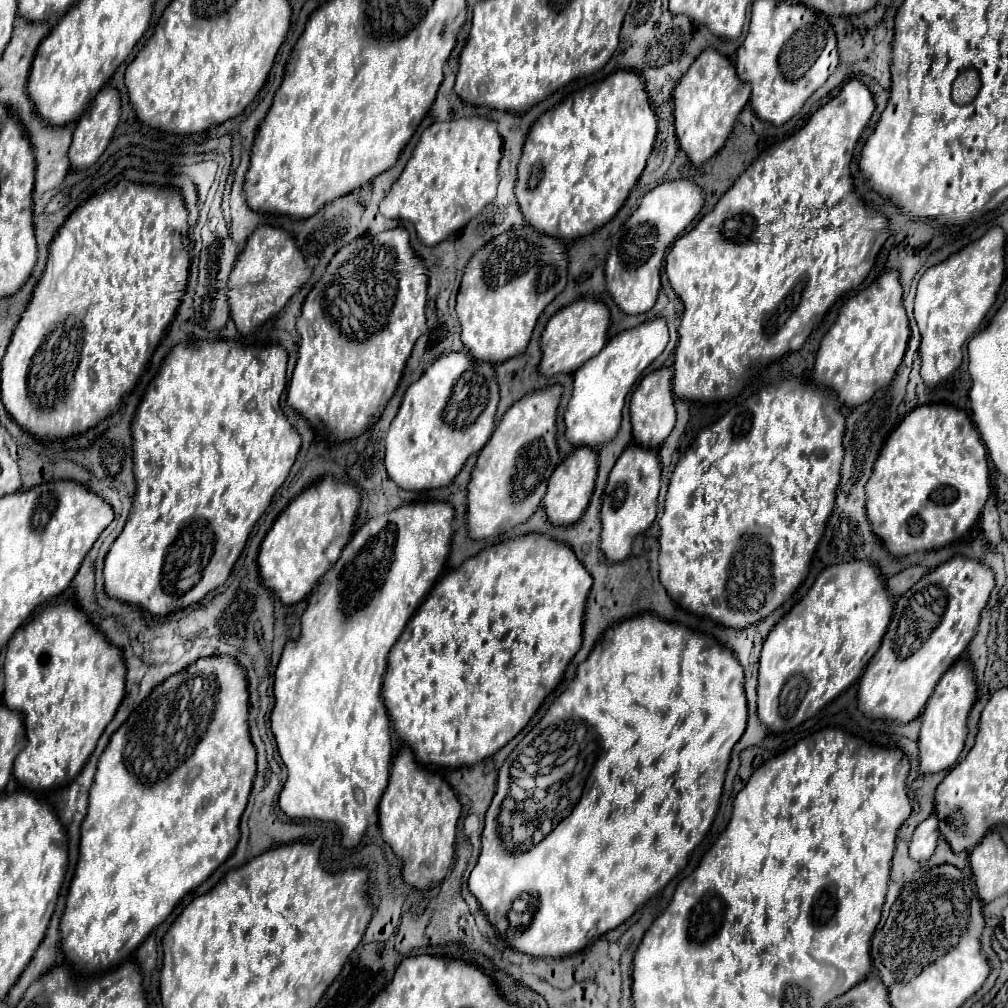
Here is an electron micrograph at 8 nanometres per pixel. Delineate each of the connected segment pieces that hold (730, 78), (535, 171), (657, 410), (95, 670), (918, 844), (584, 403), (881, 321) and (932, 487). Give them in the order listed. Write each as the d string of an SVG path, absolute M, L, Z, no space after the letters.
M706 48L688 72L680 78L674 88L674 120L676 120L676 138L680 148L688 154L694 164L702 164L714 156L730 136L734 122L740 110L750 98L751 87L740 81L734 64L718 54L714 48Z
M616 70L616 72L612 72L608 78L604 78L602 82L592 84L592 86L588 86L588 88L576 92L574 96L566 98L566 100L560 102L558 106L546 110L546 112L532 124L532 128L530 128L530 132L528 132L528 138L526 138L526 144L524 144L524 152L522 152L520 164L518 164L516 198L518 198L518 204L520 204L520 210L522 210L524 218L526 218L534 228L538 228L540 232L544 232L544 234L548 234L548 236L554 236L554 238L574 240L574 238L592 234L592 232L598 230L600 226L608 224L608 222L616 216L616 212L622 208L624 200L628 198L630 190L632 190L634 184L638 182L642 170L646 168L646 160L648 160L648 156L650 156L650 152L652 152L654 138L656 138L656 114L654 114L654 110L652 110L648 92L644 90L644 78L640 78L640 74L636 74L634 70Z
M660 368L638 384L630 398L630 416L632 416L632 434L634 442L642 448L658 448L674 428L676 410L674 410L674 392L672 392L672 370Z
M74 602L46 606L10 638L6 648L4 672L4 704L10 710L22 712L26 716L24 724L28 742L14 762L16 780L30 790L70 784L80 774L86 758L96 748L100 734L110 724L124 698L126 664L120 648L112 646L108 638L100 634L100 630Z
M934 812L914 830L914 836L910 840L910 858L916 862L926 862L934 854L938 838L940 838L938 816Z
M666 318L648 320L636 328L624 330L614 336L598 356L590 358L574 372L574 392L564 414L566 438L574 446L600 446L616 436L622 422L622 408L628 392L632 390L640 374L662 354L666 344Z
M890 270L874 280L866 290L850 298L820 342L814 366L814 382L836 390L844 406L860 406L872 394L890 384L910 338L908 318L902 304L902 286L898 272Z
M924 404L888 436L866 486L866 512L872 532L888 550L894 556L906 556L958 540L976 522L988 494L986 446L974 422L954 406Z

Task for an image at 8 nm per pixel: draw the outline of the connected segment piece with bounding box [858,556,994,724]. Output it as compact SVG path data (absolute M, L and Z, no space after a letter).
M954 556L948 562L940 564L936 570L928 572L912 590L900 596L894 608L892 622L882 640L880 650L868 662L860 686L858 686L858 708L868 718L886 718L898 720L902 724L918 718L934 692L934 686L942 678L942 674L956 662L956 658L966 650L968 642L976 634L976 626L980 622L980 612L988 604L990 592L994 588L994 574L980 560L970 560L964 556Z

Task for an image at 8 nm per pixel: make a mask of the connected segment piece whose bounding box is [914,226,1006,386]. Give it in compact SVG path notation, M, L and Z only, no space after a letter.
M1002 228L988 230L978 242L968 244L942 264L928 268L918 280L914 316L922 334L920 376L926 386L936 386L952 374L962 362L962 346L966 338L980 326L986 312L996 302L996 292L1004 280L1004 244Z

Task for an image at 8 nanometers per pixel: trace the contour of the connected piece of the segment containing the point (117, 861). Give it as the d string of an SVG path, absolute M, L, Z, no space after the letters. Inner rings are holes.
M208 656L158 684L112 734L96 766L88 814L82 822L80 860L60 922L62 950L76 972L106 972L134 954L174 906L234 852L240 818L256 778L248 714L246 670L232 656Z

